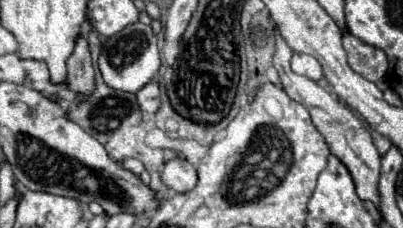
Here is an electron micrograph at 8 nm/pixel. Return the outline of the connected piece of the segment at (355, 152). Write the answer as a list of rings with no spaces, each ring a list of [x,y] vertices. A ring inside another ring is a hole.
[[[274,28],[276,32],[276,52],[274,52],[274,68],[280,74],[282,80],[282,88],[284,92],[296,100],[298,104],[302,104],[312,118],[312,124],[316,126],[316,130],[324,136],[332,156],[336,156],[350,172],[354,186],[356,186],[356,194],[360,200],[364,202],[372,202],[378,210],[380,210],[380,192],[378,192],[378,180],[380,180],[380,154],[370,138],[370,132],[364,128],[364,124],[360,122],[360,118],[346,106],[342,104],[336,96],[332,96],[330,92],[326,92],[322,86],[318,86],[314,80],[294,74],[290,68],[290,58],[292,58],[292,50],[288,48],[286,40],[282,38],[282,34],[278,32],[278,28]]]

